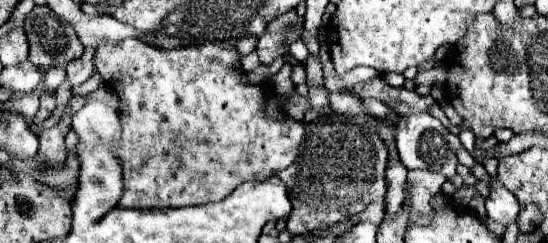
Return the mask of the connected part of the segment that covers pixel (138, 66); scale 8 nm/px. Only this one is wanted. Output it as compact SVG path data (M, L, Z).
M121 40L115 46L101 46L95 52L95 66L97 72L103 76L103 80L117 92L121 102L125 102L127 110L121 116L121 142L115 142L113 148L117 152L117 158L123 166L123 196L117 202L119 208L183 208L183 206L201 206L209 202L219 202L227 198L243 180L267 180L273 170L287 168L297 158L297 148L303 138L303 124L289 118L283 110L279 110L277 96L267 86L247 86L243 84L243 70L241 70L241 56L235 50L237 40L229 40L229 48L223 44L201 44L201 46L189 46L189 48L175 48L175 50L159 50L153 46L145 46L141 40Z

